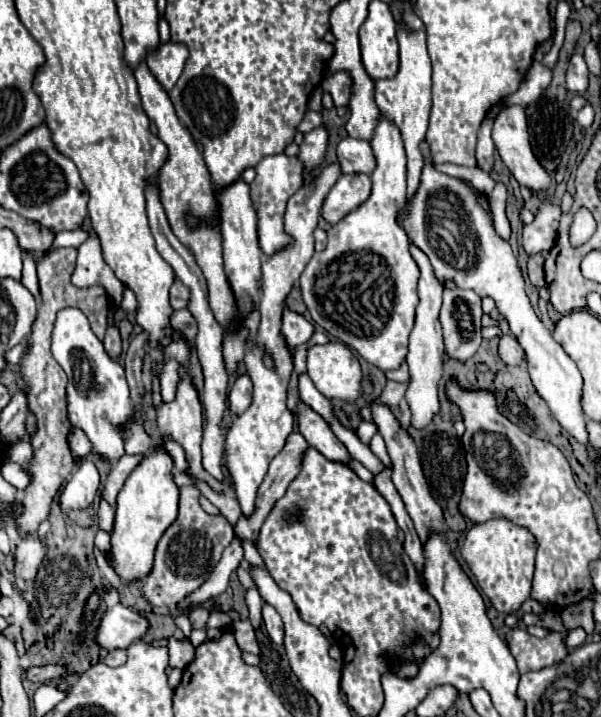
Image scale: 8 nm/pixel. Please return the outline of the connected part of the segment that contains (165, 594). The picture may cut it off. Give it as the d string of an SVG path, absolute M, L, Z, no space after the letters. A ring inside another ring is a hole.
M180 487L180 513L158 541L154 567L142 579L142 597L152 607L174 609L176 601L180 601L184 593L192 593L192 589L198 589L204 583L204 577L212 573L222 557L222 551L234 539L232 525L226 521L226 517L208 515L200 507L198 497L198 487Z

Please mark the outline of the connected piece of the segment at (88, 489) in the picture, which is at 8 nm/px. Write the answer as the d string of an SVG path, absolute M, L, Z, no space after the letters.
M92 461L80 465L64 489L60 491L60 507L66 509L88 509L98 493L100 487L100 473Z

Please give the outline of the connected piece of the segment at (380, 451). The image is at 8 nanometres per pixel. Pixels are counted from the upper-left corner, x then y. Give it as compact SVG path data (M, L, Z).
M377 432L372 438L370 445L371 451L382 461L382 463L392 469L392 462L387 453L387 448L382 436Z

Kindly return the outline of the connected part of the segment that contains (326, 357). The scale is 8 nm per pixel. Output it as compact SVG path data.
M340 341L308 351L308 377L330 401L356 401L362 395L362 369L354 353Z

